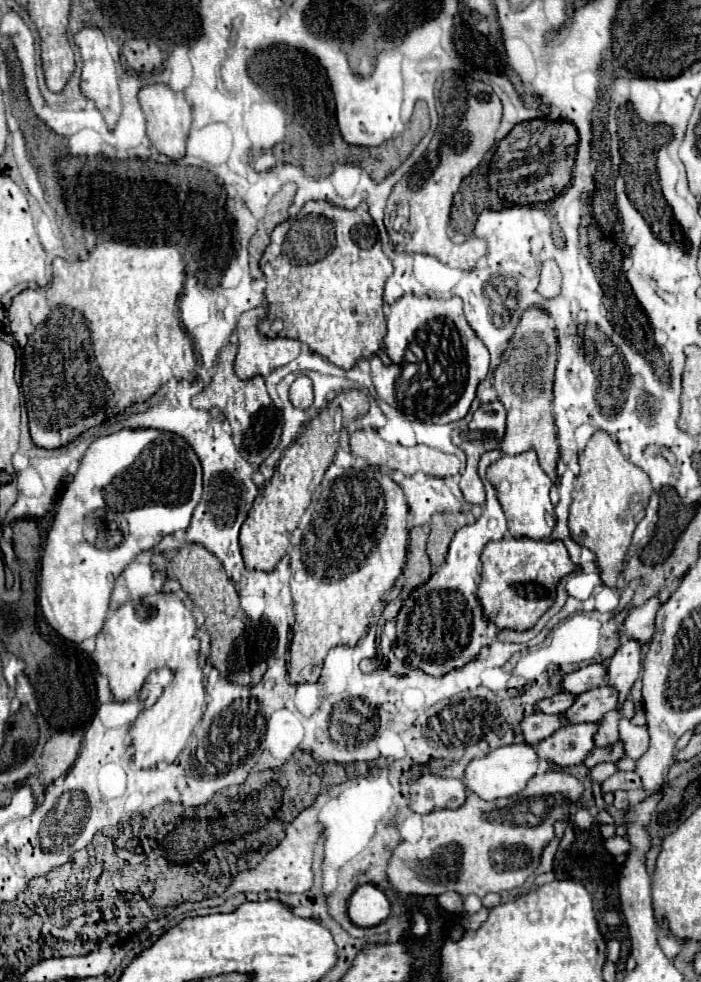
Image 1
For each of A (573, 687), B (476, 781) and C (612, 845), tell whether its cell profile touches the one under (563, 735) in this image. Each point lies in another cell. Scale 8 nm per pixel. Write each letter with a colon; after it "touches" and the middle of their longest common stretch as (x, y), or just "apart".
A: apart
B: touches (537, 754)
C: apart

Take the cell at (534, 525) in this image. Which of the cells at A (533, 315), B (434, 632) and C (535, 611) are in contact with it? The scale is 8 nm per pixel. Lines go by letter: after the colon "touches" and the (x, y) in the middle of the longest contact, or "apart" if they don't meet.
A: touches (537, 460)
B: touches (495, 492)
C: touches (530, 538)

